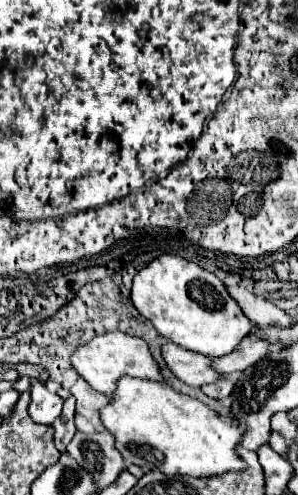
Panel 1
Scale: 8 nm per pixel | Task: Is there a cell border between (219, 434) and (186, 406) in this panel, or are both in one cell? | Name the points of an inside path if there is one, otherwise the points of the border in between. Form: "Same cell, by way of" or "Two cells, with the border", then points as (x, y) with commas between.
Same cell, by way of (202, 424)

